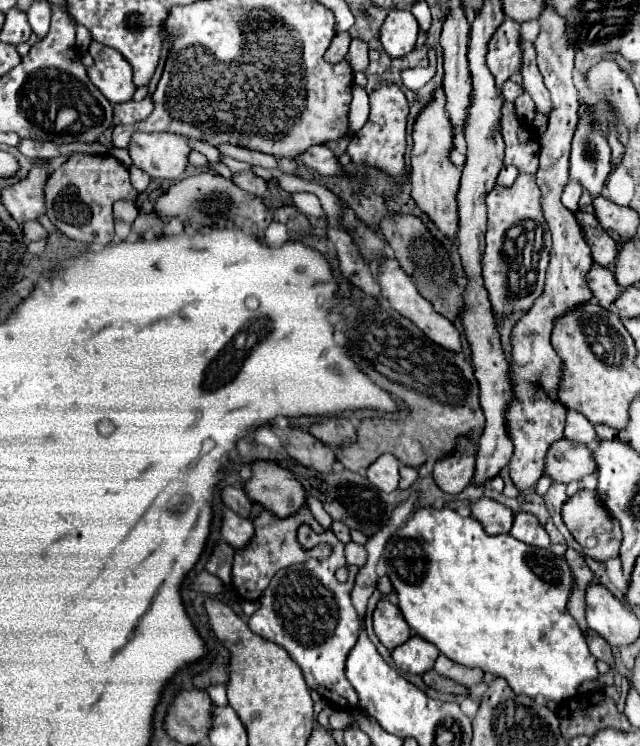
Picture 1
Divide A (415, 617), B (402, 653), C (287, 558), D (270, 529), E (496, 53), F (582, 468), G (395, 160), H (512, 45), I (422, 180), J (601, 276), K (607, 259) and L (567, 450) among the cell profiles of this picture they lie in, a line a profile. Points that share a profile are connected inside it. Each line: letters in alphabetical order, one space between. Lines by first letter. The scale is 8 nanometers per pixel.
A
B
C D
E H
F L
G
I
J
K

